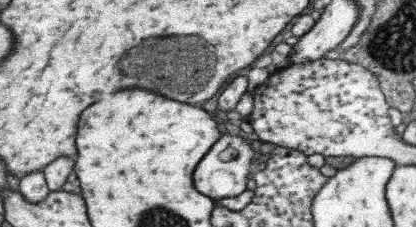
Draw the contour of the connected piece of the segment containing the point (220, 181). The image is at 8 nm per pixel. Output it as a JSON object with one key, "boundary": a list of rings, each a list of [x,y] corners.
{"boundary":[[[229,129],[227,133],[222,134],[198,165],[198,172],[194,174],[197,189],[215,200],[240,196],[242,192],[248,190],[248,174],[254,158],[256,158],[256,150],[242,136],[234,136],[234,130]]]}

